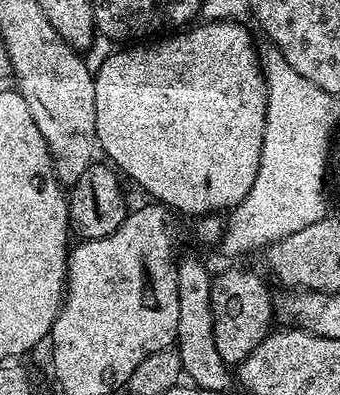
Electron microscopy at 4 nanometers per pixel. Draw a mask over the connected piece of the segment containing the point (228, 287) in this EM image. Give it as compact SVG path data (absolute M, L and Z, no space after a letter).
M229 265L226 271L214 274L211 285L215 349L219 349L219 357L230 365L242 363L271 334L275 323L275 305L264 281L253 271L233 266L237 265Z

